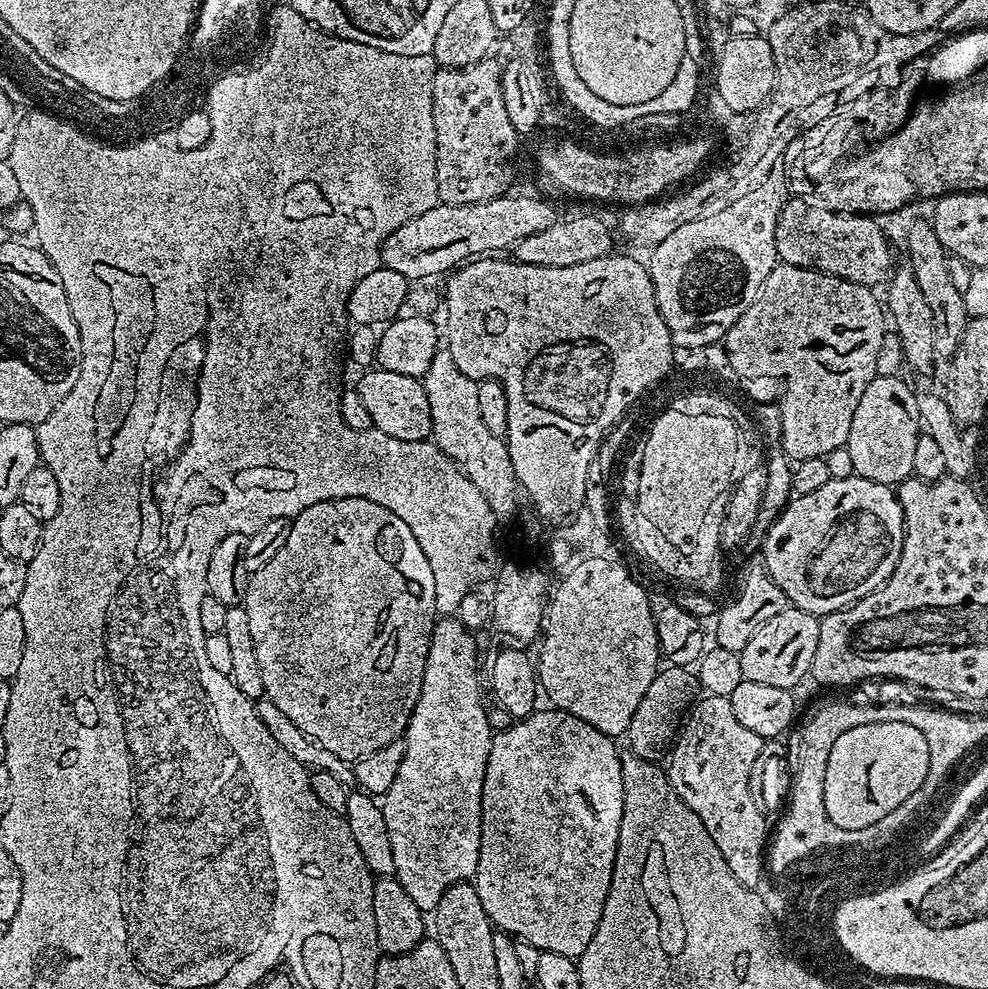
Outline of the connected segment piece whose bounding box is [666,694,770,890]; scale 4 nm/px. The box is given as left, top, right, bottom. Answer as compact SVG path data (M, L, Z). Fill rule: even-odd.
M711 694L703 698L691 705L683 721L667 757L666 775L681 802L692 808L707 826L732 876L738 878L740 884L756 890L761 887L764 868L766 872L770 820L748 787L754 758L758 758L765 737L754 734L754 730L746 730L746 726L738 722L727 699Z

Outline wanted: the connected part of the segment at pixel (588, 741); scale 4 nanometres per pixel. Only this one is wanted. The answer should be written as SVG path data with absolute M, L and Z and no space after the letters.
M551 706L545 709L545 712L537 710L530 716L517 719L509 728L504 728L501 732L499 729L492 737L490 758L486 762L486 778L482 782L482 842L474 883L478 898L482 901L482 910L486 910L486 914L492 919L493 929L506 932L513 938L528 940L538 946L541 952L579 958L586 946L590 946L594 930L598 930L606 898L612 889L614 862L624 817L624 760L616 749L617 741L613 737L594 730L594 726L574 718L568 712L561 712Z

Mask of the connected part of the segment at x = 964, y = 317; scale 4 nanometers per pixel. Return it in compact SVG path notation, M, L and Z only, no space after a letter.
M917 220L910 228L906 252L914 278L918 278L918 286L934 313L934 346L941 357L951 358L956 347L962 342L962 334L966 330L970 317L963 305L963 294L954 286L950 274L948 251L938 242L938 234L934 234L934 226L928 220Z

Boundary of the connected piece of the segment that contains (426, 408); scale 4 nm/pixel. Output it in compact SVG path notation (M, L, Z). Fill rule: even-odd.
M378 367L361 371L359 375L360 381L355 381L354 387L370 413L375 431L390 434L390 438L402 438L406 442L427 441L431 437L430 398L426 398L426 390L417 377L393 374Z

